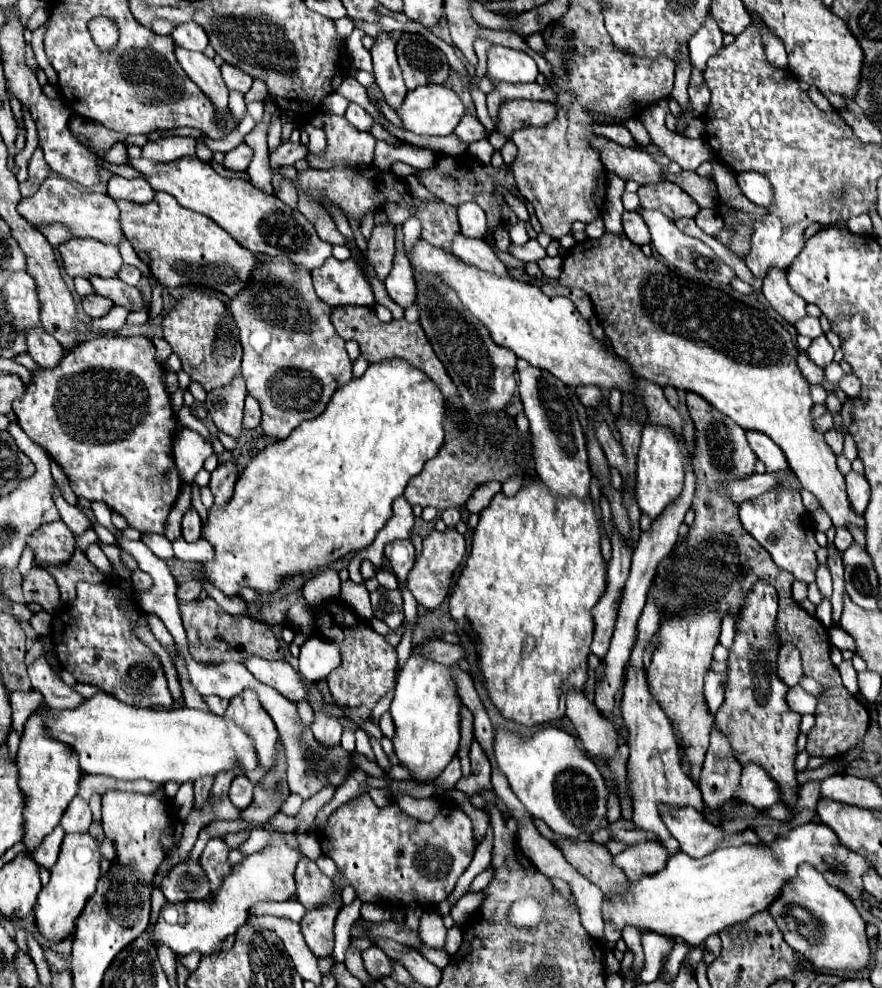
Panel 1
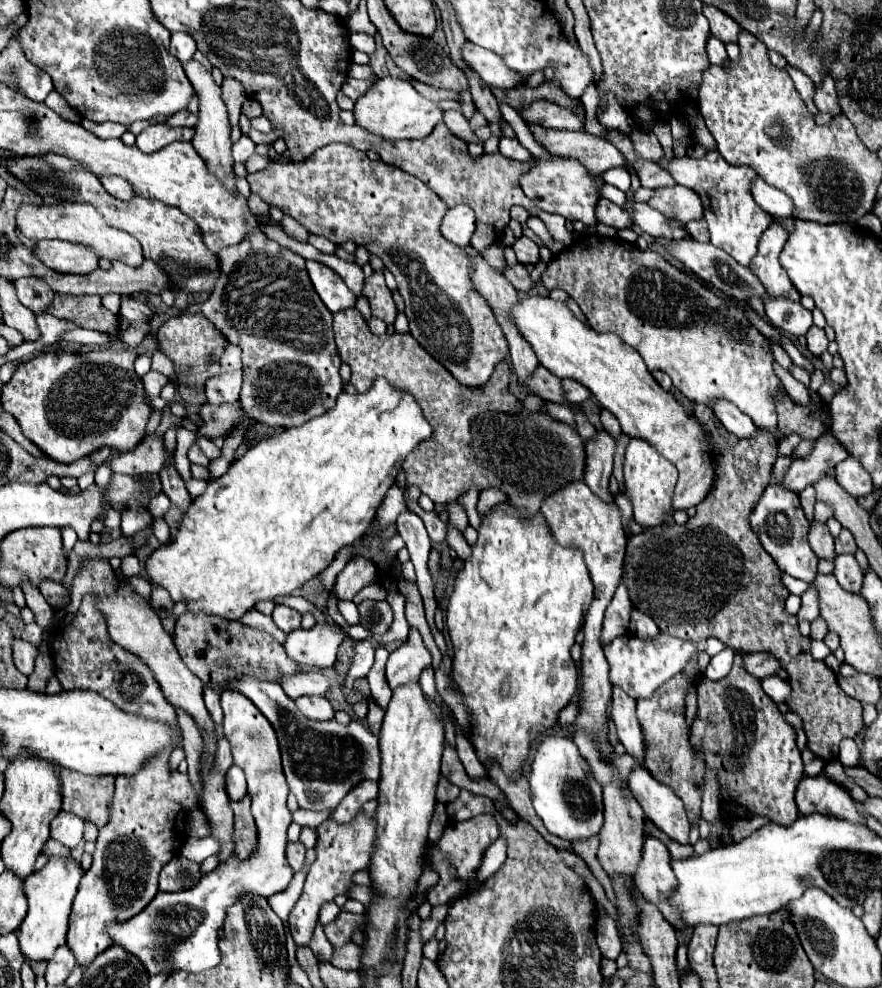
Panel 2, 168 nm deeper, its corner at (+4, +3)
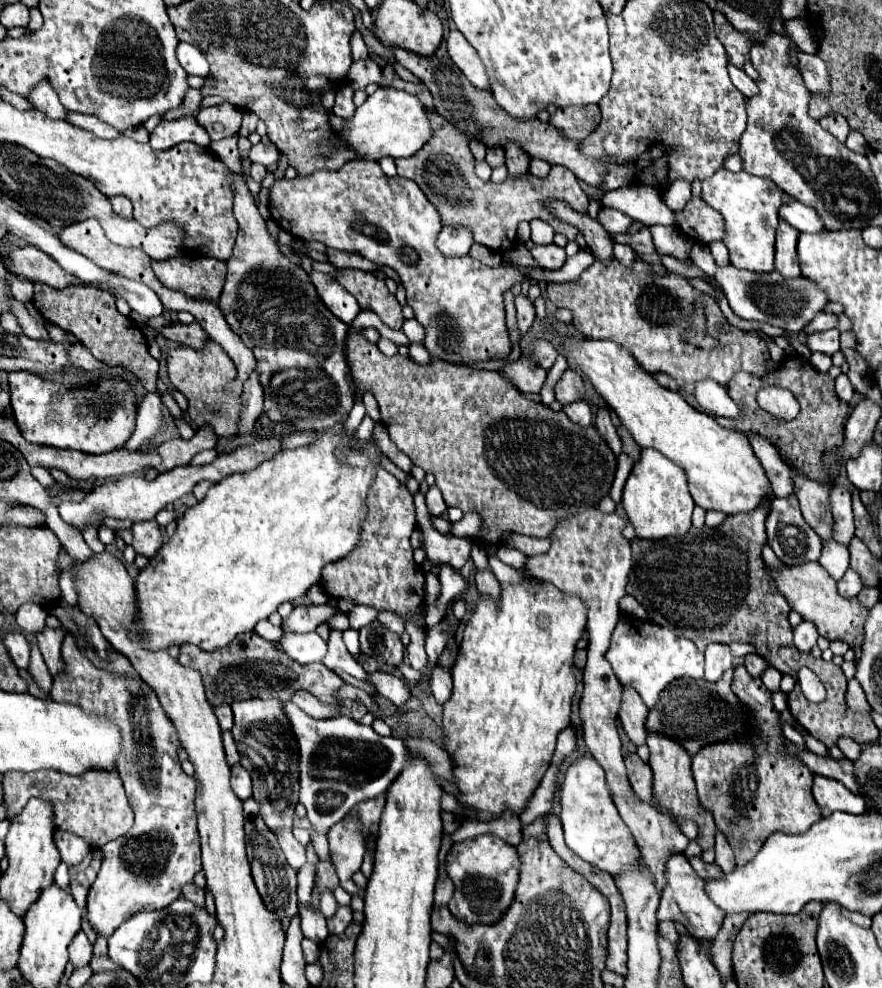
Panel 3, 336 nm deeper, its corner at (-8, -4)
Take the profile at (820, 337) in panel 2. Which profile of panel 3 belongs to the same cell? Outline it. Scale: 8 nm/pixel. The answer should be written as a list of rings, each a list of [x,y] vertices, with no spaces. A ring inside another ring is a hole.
[[[829,329],[829,331],[821,331],[821,333],[811,333],[811,335],[807,335],[807,347],[811,353],[819,351],[825,355],[833,355],[835,351],[839,351],[839,331]]]

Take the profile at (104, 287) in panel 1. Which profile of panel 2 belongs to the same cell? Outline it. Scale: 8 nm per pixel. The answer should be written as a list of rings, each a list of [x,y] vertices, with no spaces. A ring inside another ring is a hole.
[[[121,294],[121,316],[125,316],[129,322],[139,322],[139,320],[147,320],[153,318],[151,308],[145,302],[139,302],[137,298],[129,296],[129,294]]]

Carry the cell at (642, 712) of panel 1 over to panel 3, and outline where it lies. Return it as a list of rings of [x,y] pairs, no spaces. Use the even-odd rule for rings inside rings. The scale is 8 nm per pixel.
[[[621,687],[623,697],[621,697],[621,707],[619,707],[619,719],[623,723],[623,729],[627,731],[629,739],[635,745],[645,743],[645,719],[647,719],[647,707],[641,703],[639,693],[631,687]]]

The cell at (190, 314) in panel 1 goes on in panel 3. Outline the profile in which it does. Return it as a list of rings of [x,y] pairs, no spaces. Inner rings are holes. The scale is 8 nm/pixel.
[[[209,341],[205,351],[193,351],[189,347],[177,347],[167,353],[167,369],[169,369],[169,381],[177,391],[181,391],[187,397],[187,415],[195,427],[209,425],[215,435],[219,437],[231,437],[237,435],[237,423],[239,423],[239,411],[243,411],[241,401],[235,401],[233,395],[227,395],[223,387],[231,379],[235,379],[237,371],[233,361],[223,353],[223,349]]]

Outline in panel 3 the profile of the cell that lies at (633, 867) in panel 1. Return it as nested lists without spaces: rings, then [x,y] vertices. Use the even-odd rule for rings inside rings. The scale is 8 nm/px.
[[[673,855],[667,861],[667,887],[661,895],[659,903],[659,911],[657,911],[658,921],[673,921],[681,927],[685,927],[693,937],[701,939],[701,941],[713,941],[717,931],[721,929],[721,923],[725,919],[723,911],[719,911],[719,907],[715,907],[715,903],[711,903],[709,895],[705,895],[705,887],[703,887],[703,879],[693,871],[693,867],[689,865],[685,855]]]

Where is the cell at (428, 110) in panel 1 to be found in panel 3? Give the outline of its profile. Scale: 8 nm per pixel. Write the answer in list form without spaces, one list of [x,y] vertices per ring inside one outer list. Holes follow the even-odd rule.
[[[377,89],[367,101],[357,107],[355,115],[347,119],[345,127],[335,131],[335,137],[325,139],[319,143],[317,151],[321,157],[331,157],[333,151],[341,147],[349,147],[357,153],[359,159],[369,159],[369,161],[379,161],[383,157],[411,157],[415,155],[431,137],[431,127],[429,119],[423,111],[421,101],[405,91],[397,89]]]

